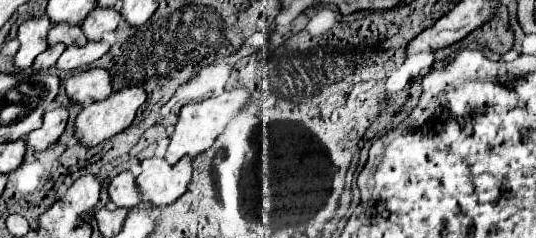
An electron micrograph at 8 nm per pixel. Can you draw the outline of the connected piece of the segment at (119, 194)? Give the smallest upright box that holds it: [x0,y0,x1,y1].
[109,172,141,208]

